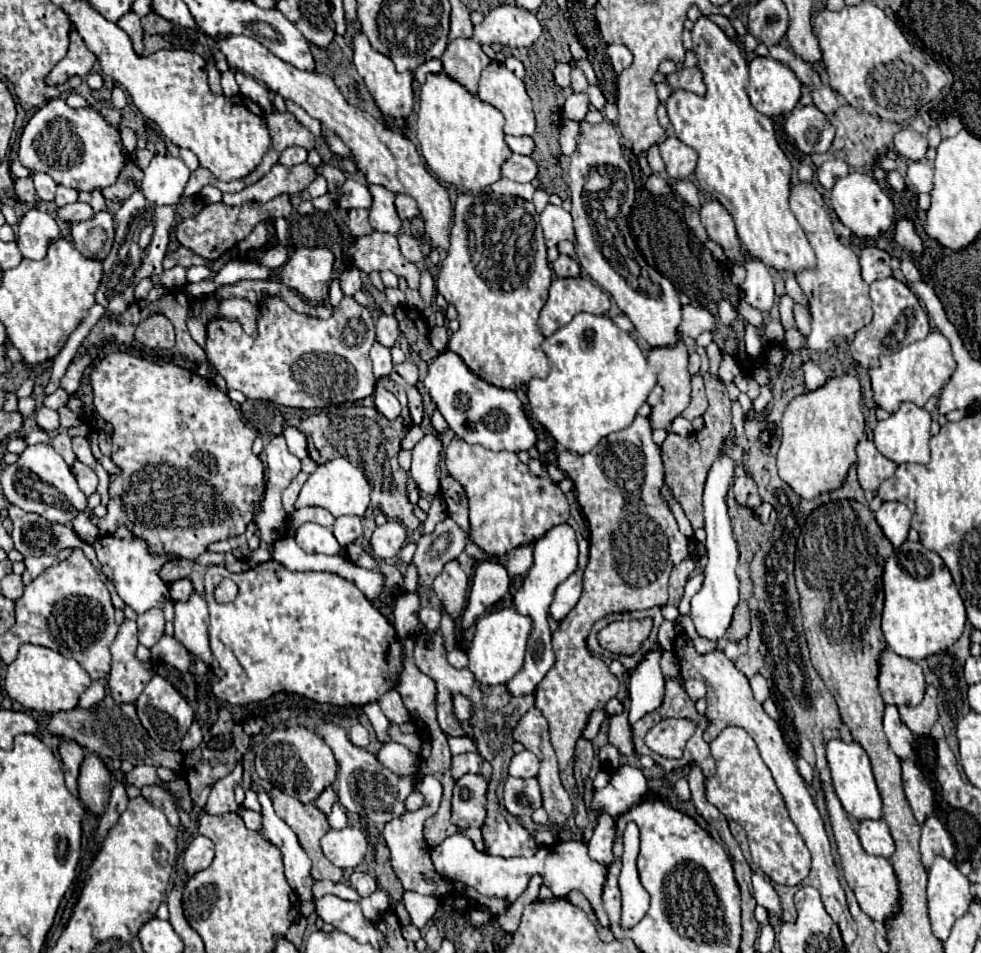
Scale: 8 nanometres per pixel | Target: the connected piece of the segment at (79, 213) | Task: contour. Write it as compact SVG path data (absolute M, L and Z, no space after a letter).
M74 202L74 204L66 204L62 208L56 208L56 216L64 222L70 222L70 224L76 224L76 222L82 222L82 220L88 220L94 216L94 210L88 206L88 204L82 204L82 202Z

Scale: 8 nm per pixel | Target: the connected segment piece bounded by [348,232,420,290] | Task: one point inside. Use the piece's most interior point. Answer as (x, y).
(377, 251)

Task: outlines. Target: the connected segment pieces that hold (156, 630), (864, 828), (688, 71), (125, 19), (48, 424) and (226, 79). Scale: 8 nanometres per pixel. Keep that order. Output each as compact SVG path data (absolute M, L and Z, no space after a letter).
M152 608L150 612L144 612L138 616L138 640L142 646L152 648L162 636L164 636L164 614L160 608Z
M862 820L858 828L860 842L868 854L890 858L894 854L894 840L890 836L888 824L880 820Z
M680 68L678 72L674 74L668 74L666 76L668 84L672 86L672 90L690 90L690 92L696 92L696 94L704 94L706 92L706 86L702 82L702 72L698 68Z
M126 12L126 16L122 16L116 24L130 36L136 54L142 54L144 46L142 46L142 24L140 24L140 18L134 12Z
M40 406L36 410L36 424L46 430L46 432L54 432L60 428L60 422L58 422L58 412L56 410L50 410L46 406Z
M228 70L228 72L222 74L222 88L224 88L224 94L226 94L226 96L238 94L238 84L236 84L236 80L234 80L234 72L232 72L232 70Z

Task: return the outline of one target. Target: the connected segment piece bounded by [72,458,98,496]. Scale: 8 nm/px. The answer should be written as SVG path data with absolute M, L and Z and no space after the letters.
M76 458L76 460L74 460L74 464L72 464L72 472L76 474L78 486L80 486L80 490L82 490L86 496L90 496L92 492L96 492L98 476L94 474L94 470L92 470L92 468L88 468L86 464L82 464L82 462Z

